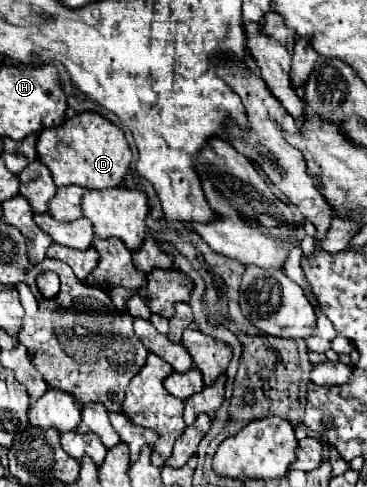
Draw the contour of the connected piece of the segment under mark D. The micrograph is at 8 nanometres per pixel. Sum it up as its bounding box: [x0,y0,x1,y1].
[38,113,132,189]

